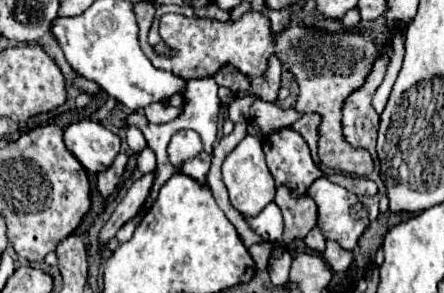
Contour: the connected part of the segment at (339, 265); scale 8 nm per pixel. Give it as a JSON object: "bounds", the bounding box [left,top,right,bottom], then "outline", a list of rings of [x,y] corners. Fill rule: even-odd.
{"bounds":[322,240,352,272],"outline":[[[328,240],[326,242],[326,248],[322,250],[322,258],[328,262],[328,266],[334,272],[344,272],[350,266],[350,262],[352,262],[352,252],[340,248],[338,242]]]}

